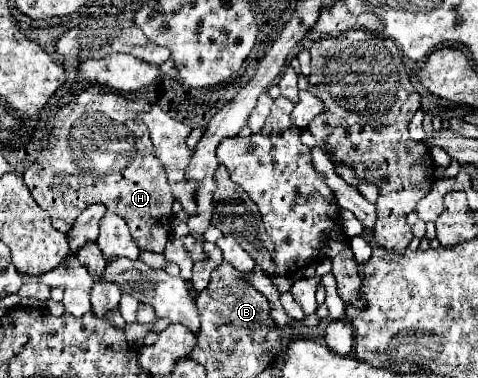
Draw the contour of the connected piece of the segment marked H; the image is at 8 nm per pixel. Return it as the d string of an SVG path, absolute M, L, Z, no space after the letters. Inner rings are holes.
M91 86L77 94L69 104L57 108L57 122L51 122L51 130L79 130L79 138L57 138L39 152L39 156L29 164L23 172L23 182L31 190L35 202L51 214L51 222L57 230L67 234L75 222L75 218L91 204L103 202L111 212L117 212L131 228L131 234L141 250L163 252L165 242L169 240L169 224L171 224L171 204L173 194L167 184L167 174L159 166L153 144L147 134L147 126L139 120L143 110L149 110L151 104L147 100L131 100L119 96L105 86Z

